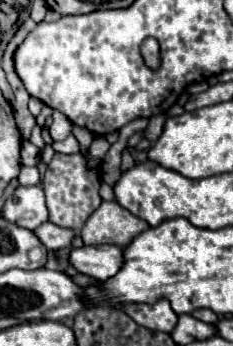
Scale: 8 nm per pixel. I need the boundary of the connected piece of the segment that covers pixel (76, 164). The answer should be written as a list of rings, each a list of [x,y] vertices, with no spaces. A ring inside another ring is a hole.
[[[83,153],[53,155],[43,175],[43,191],[45,191],[51,223],[59,227],[69,227],[69,229],[81,229],[83,221],[87,221],[89,215],[101,205],[99,169],[91,169],[87,163],[89,163],[89,155],[83,155]]]

